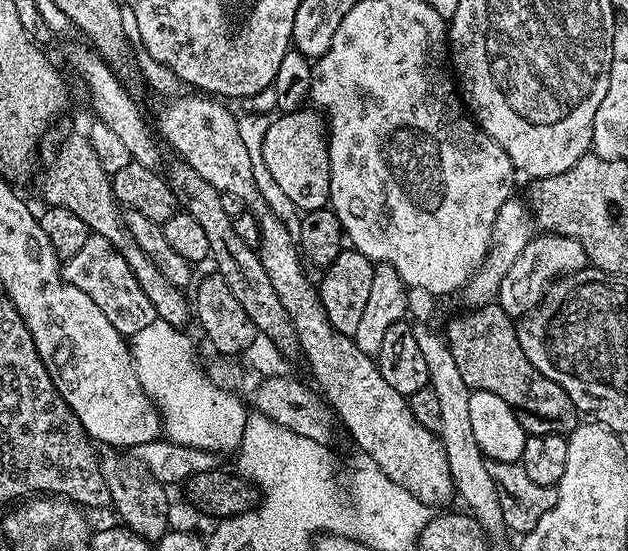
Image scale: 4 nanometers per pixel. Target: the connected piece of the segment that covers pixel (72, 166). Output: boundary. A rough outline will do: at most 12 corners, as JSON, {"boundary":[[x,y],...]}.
{"boundary":[[85,132],[42,173],[42,197],[108,239],[157,320],[185,330],[192,305],[140,251]]}

